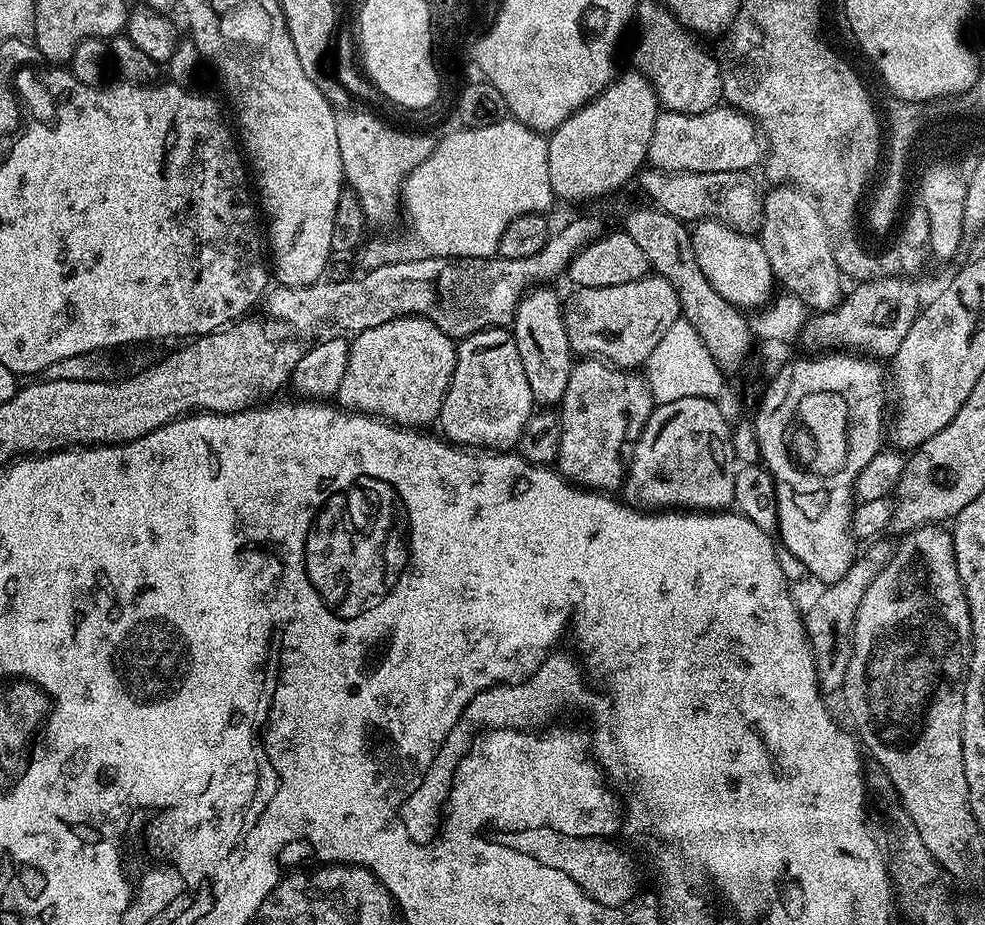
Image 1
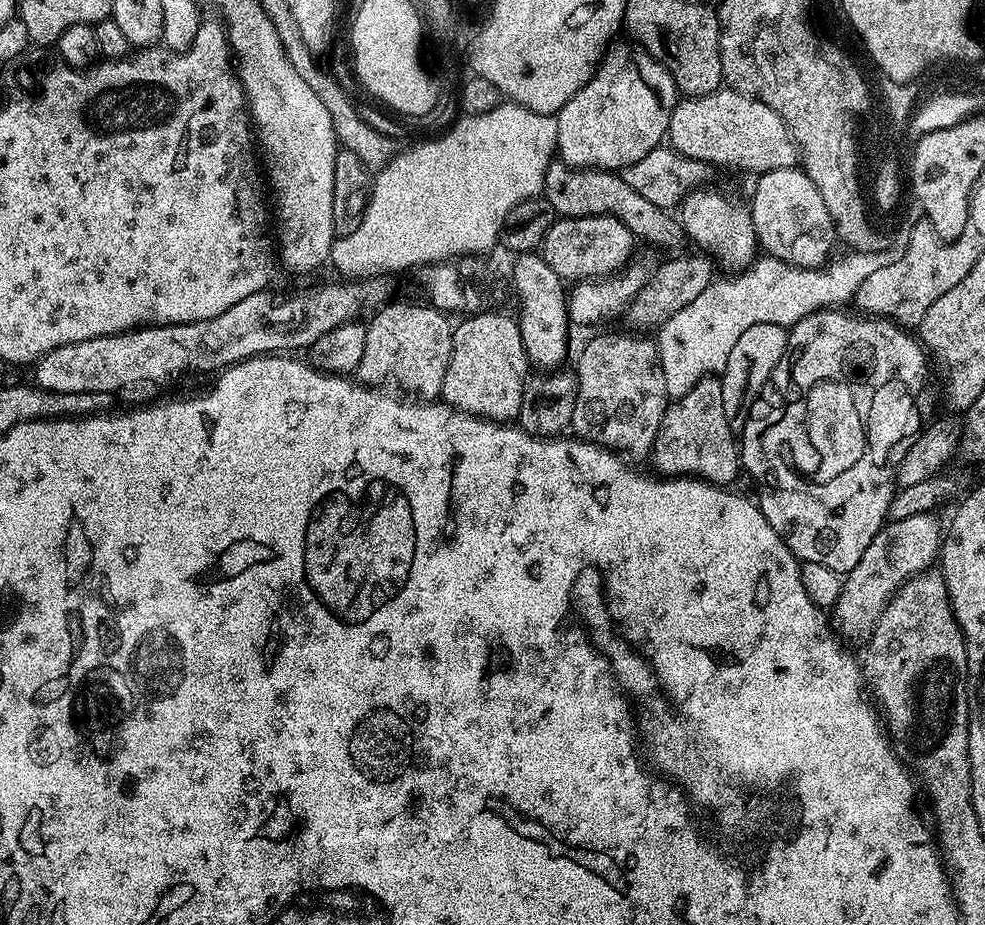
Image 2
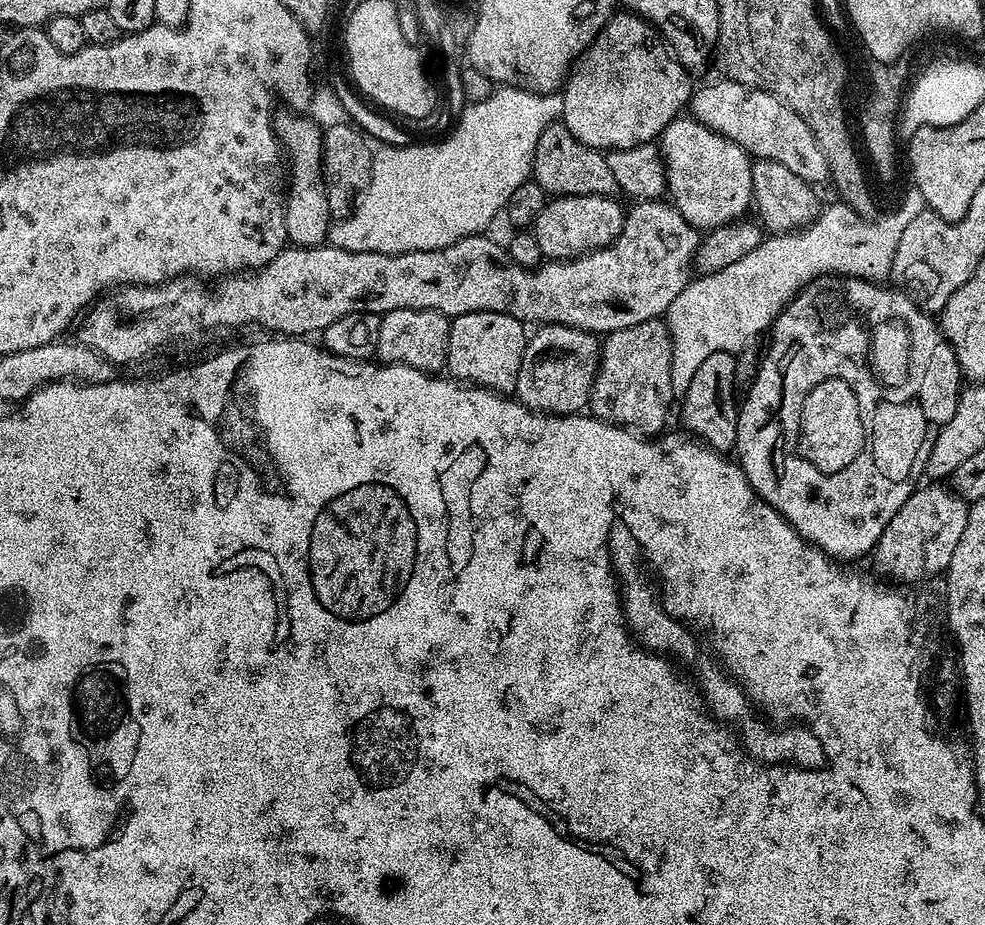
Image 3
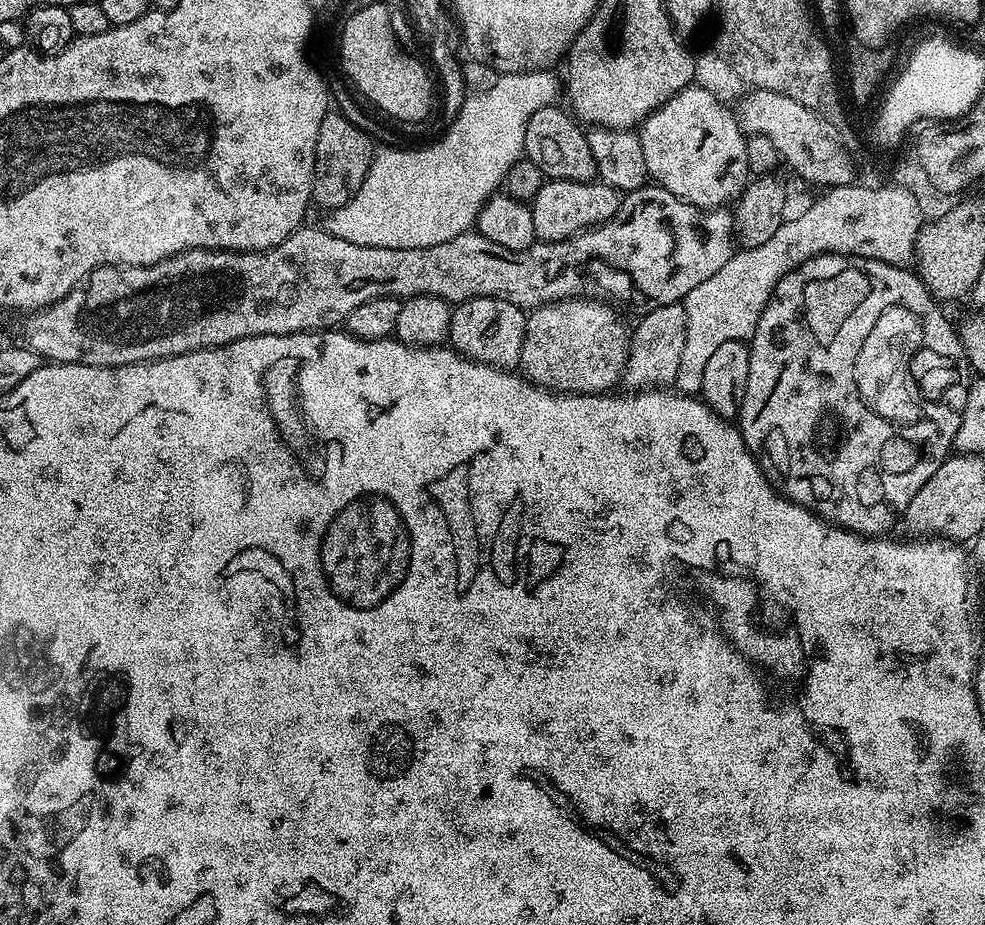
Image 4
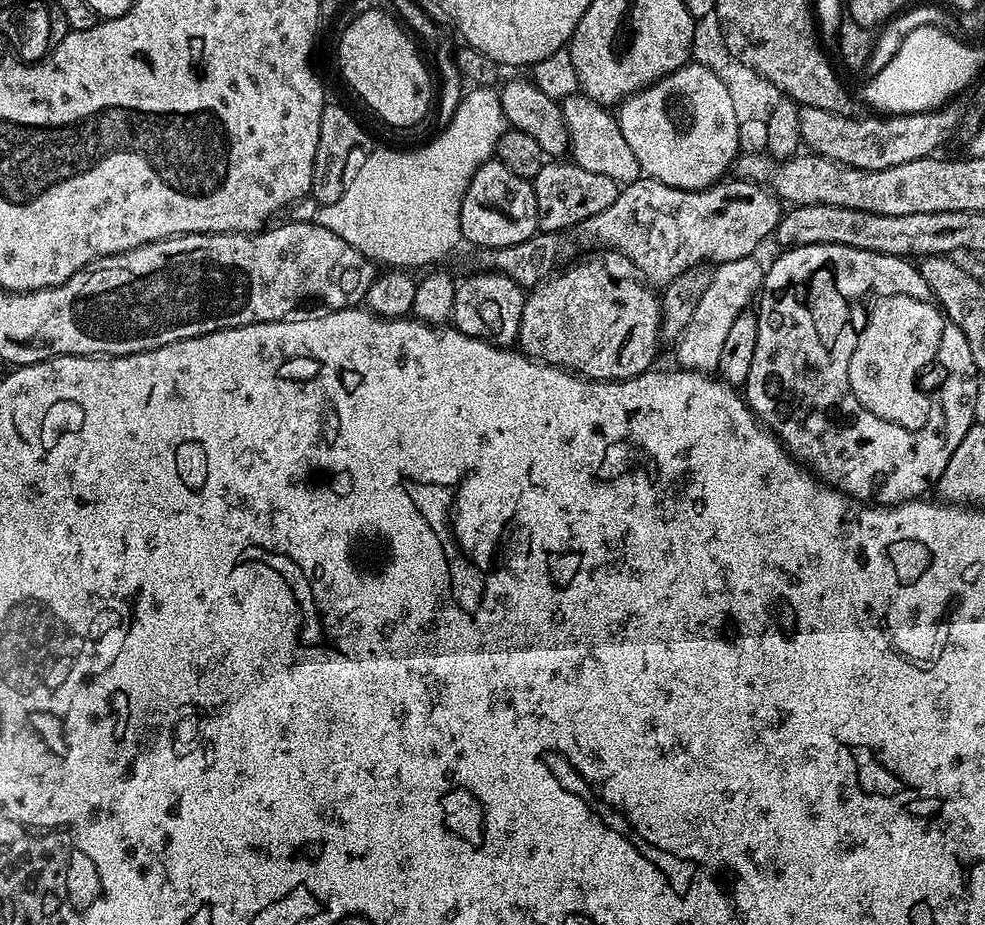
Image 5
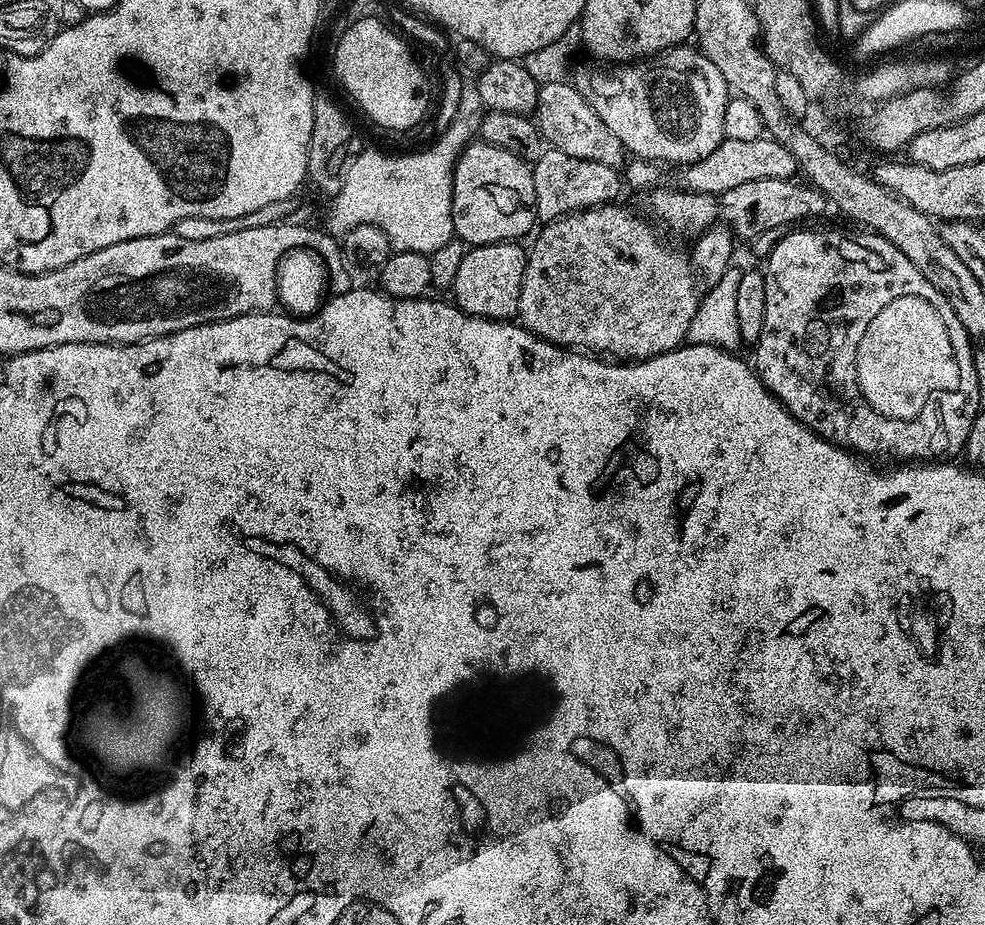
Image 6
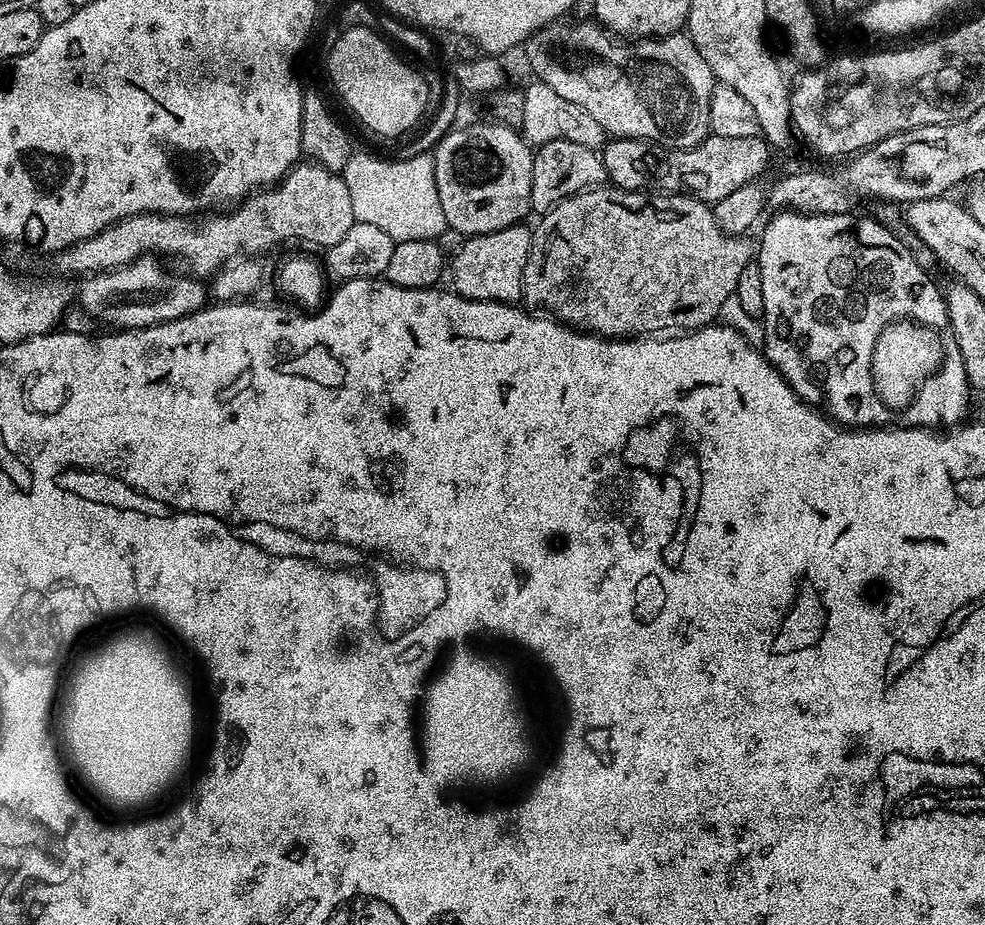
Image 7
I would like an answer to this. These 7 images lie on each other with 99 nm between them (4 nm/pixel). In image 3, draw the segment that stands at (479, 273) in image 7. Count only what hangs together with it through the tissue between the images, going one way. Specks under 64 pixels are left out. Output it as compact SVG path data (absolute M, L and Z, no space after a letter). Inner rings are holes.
M471 312L470 314L462 314L461 316L451 317L449 326L449 346L446 372L449 377L455 378L460 382L467 382L469 385L478 388L489 388L491 392L499 392L501 394L512 394L516 391L516 375L522 366L522 354L524 353L524 345L526 343L526 328L520 321L506 314L498 314L497 312Z

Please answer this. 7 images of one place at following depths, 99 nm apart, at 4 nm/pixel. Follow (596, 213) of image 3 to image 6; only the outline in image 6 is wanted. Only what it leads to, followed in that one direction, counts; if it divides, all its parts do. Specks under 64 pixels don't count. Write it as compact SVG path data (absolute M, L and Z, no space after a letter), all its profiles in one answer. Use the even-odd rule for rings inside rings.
M549 147L541 151L540 156L531 165L534 178L534 198L536 199L536 219L540 222L557 220L572 212L581 212L587 208L599 208L602 204L613 203L622 189L622 176L617 169L602 166L602 162L586 162L586 158L570 158L570 154L562 154L562 150Z

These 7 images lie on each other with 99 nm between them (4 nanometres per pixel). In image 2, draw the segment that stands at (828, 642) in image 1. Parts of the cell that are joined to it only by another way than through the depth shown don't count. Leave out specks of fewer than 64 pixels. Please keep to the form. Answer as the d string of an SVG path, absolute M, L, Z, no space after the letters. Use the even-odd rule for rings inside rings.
M923 512L910 518L888 520L878 534L874 534L870 546L866 546L866 554L858 558L858 566L843 577L844 585L836 596L834 627L845 641L868 641L874 626L880 621L882 610L892 601L893 594L911 576L929 571L937 563L942 543L942 524L934 517Z

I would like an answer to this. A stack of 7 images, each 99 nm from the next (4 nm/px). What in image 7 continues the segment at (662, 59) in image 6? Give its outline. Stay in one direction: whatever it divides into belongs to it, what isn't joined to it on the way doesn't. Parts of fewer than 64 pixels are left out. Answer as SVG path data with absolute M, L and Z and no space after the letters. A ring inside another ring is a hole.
M561 18L545 28L540 28L522 45L522 53L528 59L528 64L532 67L532 72L537 81L543 82L554 90L554 94L561 98L567 98L570 102L578 102L582 110L586 110L594 117L605 130L609 137L626 136L638 138L639 140L655 140L658 144L666 144L674 148L693 148L696 144L701 144L710 135L710 98L714 87L714 77L706 58L698 54L698 46L694 46L691 36L683 31L672 32L668 36L658 36L655 38L621 38L609 28L597 22L595 19L571 20Z

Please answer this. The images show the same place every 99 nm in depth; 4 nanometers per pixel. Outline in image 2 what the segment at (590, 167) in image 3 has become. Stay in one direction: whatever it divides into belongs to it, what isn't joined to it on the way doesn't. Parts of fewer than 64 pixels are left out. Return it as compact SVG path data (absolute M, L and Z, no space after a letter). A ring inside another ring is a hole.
M556 158L549 163L544 179L544 199L550 202L557 217L613 216L632 232L637 241L657 244L660 248L676 248L685 243L684 228L669 209L654 206L654 202L642 198L631 186L626 186L623 175L603 168L572 168Z

